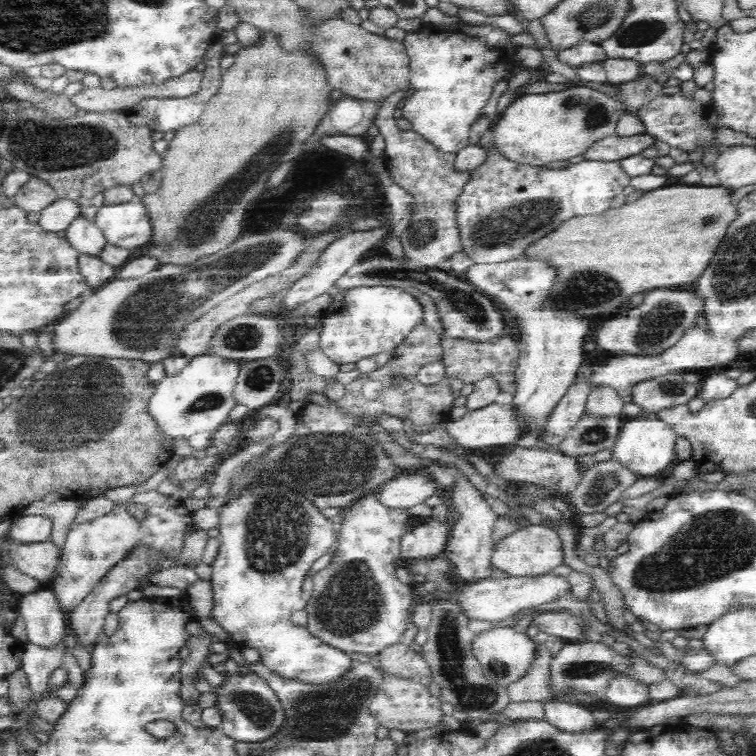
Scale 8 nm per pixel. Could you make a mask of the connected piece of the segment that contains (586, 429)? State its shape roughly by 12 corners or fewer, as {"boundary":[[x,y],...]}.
{"boundary":[[585,412],[556,450],[572,457],[613,450],[621,415]]}

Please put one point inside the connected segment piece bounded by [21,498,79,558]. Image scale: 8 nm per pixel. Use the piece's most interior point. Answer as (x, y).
(62, 513)

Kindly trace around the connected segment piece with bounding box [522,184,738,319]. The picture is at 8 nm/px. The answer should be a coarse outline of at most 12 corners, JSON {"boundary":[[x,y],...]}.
{"boundary":[[670,185],[575,216],[522,258],[583,318],[692,284],[738,212]]}

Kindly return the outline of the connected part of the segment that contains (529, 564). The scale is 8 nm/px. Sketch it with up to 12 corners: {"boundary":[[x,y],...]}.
{"boundary":[[528,525],[495,544],[493,566],[542,576],[563,564],[559,535]]}

